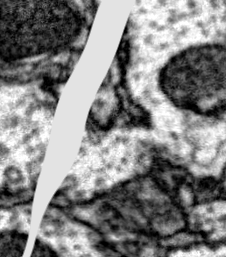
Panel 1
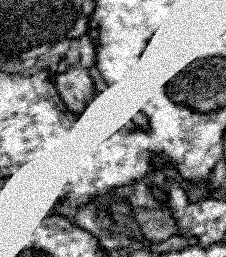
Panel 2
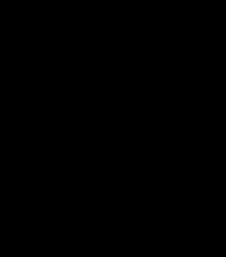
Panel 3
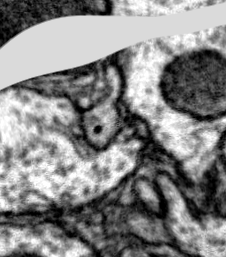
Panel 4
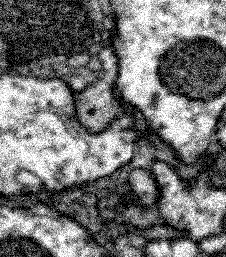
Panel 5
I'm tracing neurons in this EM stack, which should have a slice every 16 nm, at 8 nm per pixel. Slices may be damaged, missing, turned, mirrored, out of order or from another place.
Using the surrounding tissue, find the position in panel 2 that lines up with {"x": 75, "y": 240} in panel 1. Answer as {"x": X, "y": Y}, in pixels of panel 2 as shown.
{"x": 79, "y": 249}

